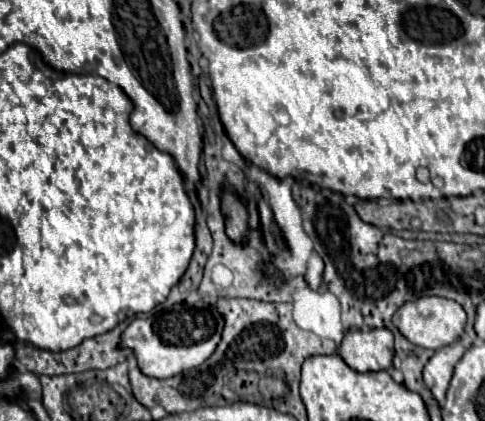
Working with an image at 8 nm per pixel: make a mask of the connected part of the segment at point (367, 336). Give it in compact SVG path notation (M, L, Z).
M387 329L359 331L345 335L339 355L355 371L383 371L393 367L393 333Z

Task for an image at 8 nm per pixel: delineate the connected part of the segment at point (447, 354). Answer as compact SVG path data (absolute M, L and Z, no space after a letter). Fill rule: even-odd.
M463 345L441 347L435 351L435 355L427 361L423 369L423 381L433 393L433 397L439 401L439 405L443 405L449 381L453 377L453 367L463 357L463 353L465 353Z

